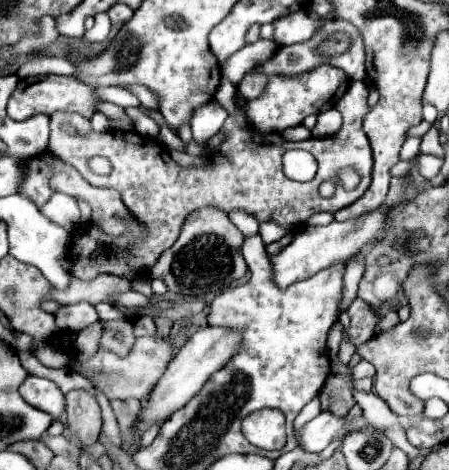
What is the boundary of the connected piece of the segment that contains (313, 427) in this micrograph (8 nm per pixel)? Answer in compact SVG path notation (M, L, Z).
M321 412L299 430L297 442L305 452L321 452L337 434L349 434L357 428L363 428L363 418L357 418L343 428L343 418L335 418L331 412Z

